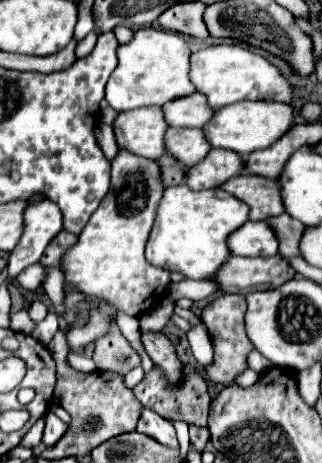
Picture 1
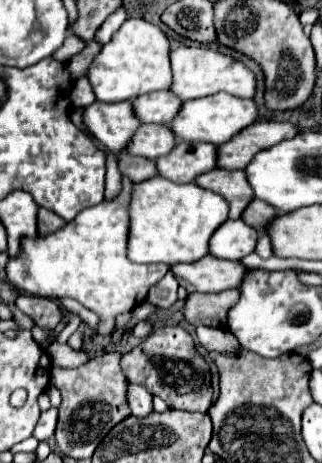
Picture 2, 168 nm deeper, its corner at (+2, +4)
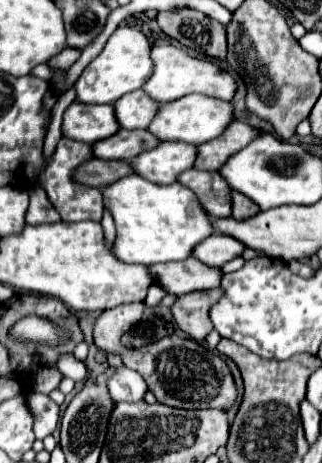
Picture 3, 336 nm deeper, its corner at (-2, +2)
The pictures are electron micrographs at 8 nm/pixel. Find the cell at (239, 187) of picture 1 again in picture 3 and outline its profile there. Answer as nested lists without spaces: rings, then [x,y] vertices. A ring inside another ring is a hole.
[[[185,170],[185,174],[177,176],[177,182],[195,192],[201,208],[207,212],[211,220],[229,218],[231,216],[231,188],[221,178],[219,172],[203,172],[203,170]]]

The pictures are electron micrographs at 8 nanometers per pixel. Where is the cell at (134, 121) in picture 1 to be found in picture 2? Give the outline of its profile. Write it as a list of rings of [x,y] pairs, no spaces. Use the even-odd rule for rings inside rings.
[[[95,101],[85,108],[83,122],[89,132],[99,140],[99,144],[113,154],[125,152],[137,128],[141,126],[141,120],[133,116],[131,102],[101,104]]]

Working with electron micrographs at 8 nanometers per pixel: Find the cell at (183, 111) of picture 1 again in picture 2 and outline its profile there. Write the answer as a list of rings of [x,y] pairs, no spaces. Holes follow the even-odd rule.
[[[159,90],[159,92],[151,92],[151,94],[143,94],[133,102],[135,114],[143,124],[149,122],[157,122],[157,124],[169,124],[169,120],[173,120],[173,116],[177,116],[177,112],[181,110],[181,100],[177,100],[177,96],[173,96],[173,92],[169,90]]]

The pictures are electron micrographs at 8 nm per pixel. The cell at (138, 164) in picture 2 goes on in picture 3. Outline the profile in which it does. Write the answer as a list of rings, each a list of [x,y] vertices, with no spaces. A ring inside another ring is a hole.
[[[91,158],[89,162],[81,164],[77,172],[73,172],[73,180],[81,182],[85,186],[103,188],[111,182],[117,182],[119,178],[133,174],[133,168],[123,160],[99,160]]]

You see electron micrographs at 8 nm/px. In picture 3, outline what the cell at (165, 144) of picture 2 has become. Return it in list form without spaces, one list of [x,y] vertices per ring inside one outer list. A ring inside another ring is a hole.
[[[117,130],[103,142],[93,144],[95,158],[101,160],[129,160],[137,154],[157,146],[157,138],[149,130]]]

